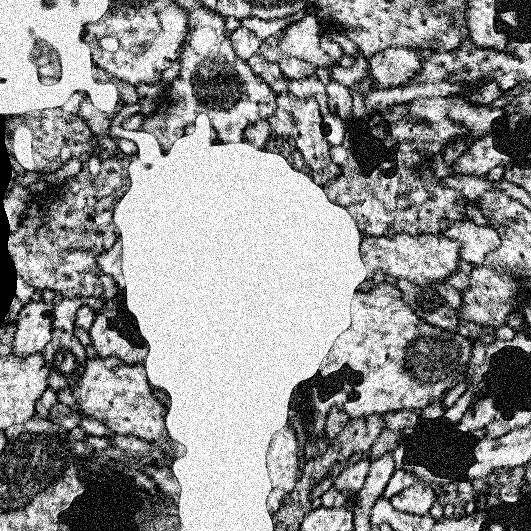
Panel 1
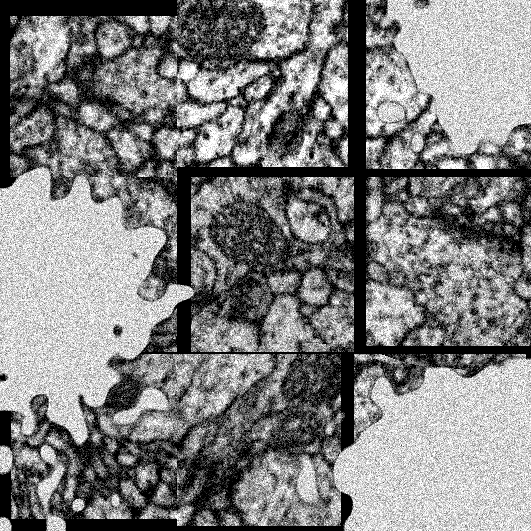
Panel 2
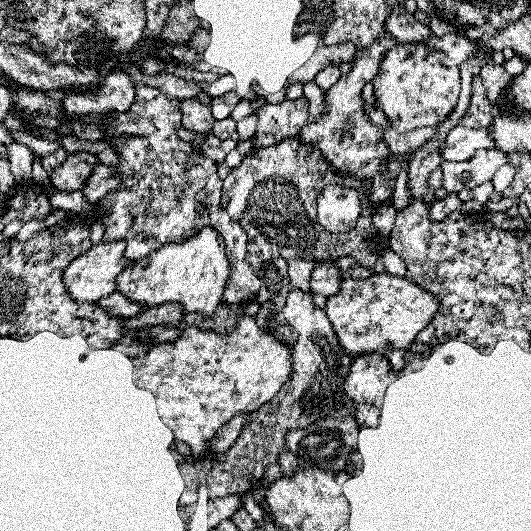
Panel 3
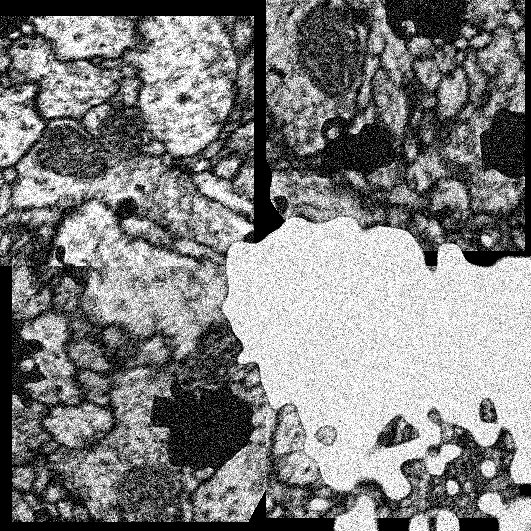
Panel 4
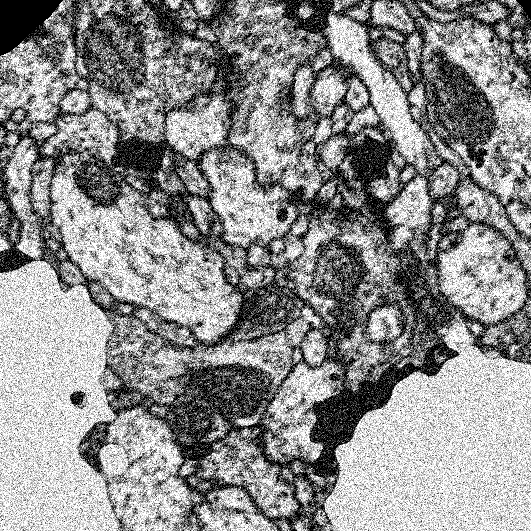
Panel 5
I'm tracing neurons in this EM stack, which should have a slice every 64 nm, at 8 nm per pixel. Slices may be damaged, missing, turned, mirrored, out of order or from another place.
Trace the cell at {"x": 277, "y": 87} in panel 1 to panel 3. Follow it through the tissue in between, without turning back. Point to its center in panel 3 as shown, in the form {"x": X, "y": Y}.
{"x": 276, "y": 123}

